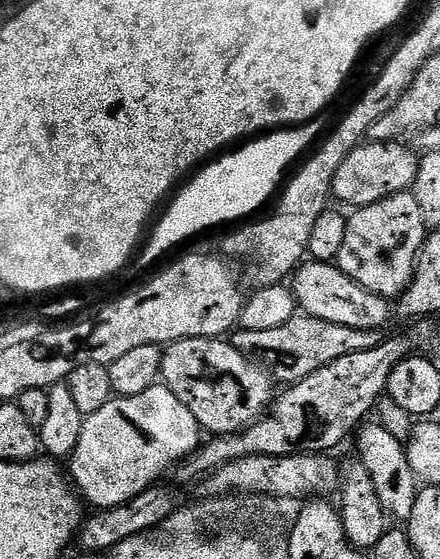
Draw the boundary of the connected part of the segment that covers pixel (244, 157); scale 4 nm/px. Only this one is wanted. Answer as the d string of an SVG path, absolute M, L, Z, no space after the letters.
M316 125L256 127L256 131L232 135L228 143L212 147L212 151L200 155L196 163L184 167L184 171L168 183L168 196L175 197L171 200L172 208L159 216L160 224L158 219L152 240L150 235L143 244L138 255L141 265L152 267L162 264L162 257L168 255L168 251L176 251L176 247L180 247L180 243L185 243L191 235L209 235L216 227L229 227L243 219L264 215L264 211L272 207L276 195L280 195L282 180L289 174L288 166L321 138L319 129L312 126Z

